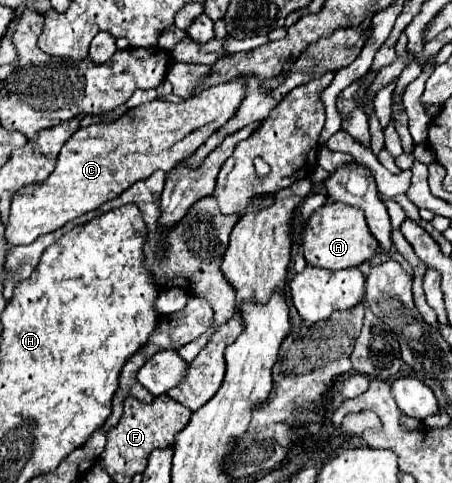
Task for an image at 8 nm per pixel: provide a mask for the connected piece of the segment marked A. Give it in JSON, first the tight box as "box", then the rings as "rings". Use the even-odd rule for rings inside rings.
{"box":[301,202,377,270],"rings":[[[327,202],[311,214],[307,230],[301,238],[301,248],[307,264],[325,270],[343,270],[371,260],[371,256],[377,252],[377,240],[369,232],[361,210],[341,202]]]}

